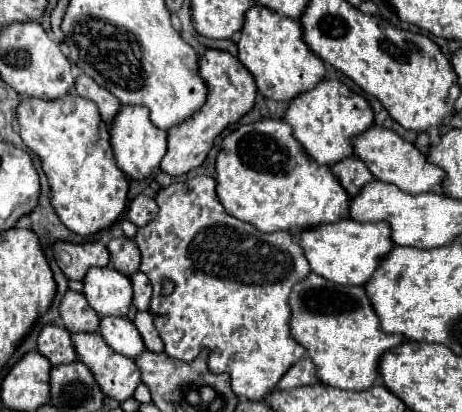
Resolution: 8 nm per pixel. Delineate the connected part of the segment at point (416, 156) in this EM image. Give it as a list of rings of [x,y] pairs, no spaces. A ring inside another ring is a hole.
[[[378,125],[370,127],[362,135],[358,135],[358,139],[354,139],[354,153],[366,163],[366,167],[376,175],[376,179],[380,179],[384,183],[392,183],[406,193],[434,191],[434,189],[442,187],[442,183],[446,179],[446,171],[442,171],[438,165],[430,163],[426,159],[426,155],[416,149],[416,145],[402,139],[394,131],[378,127]]]

